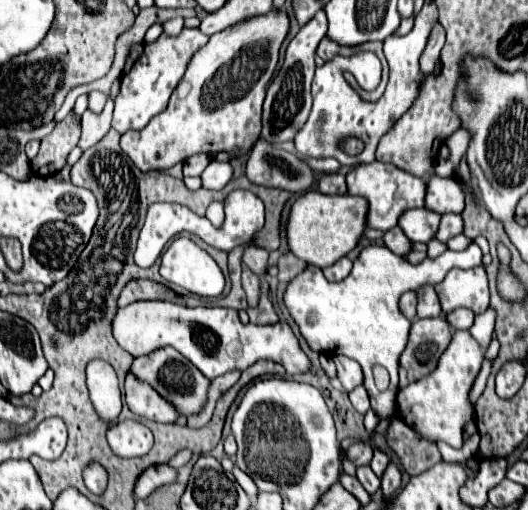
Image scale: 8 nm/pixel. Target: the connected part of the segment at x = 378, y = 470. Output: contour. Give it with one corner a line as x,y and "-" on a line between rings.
374,449
374,457
372,457
370,467
372,467
372,471
374,471
378,477
382,477
382,473
384,473
388,461
390,461
390,459
386,457
386,453
382,453
380,449

